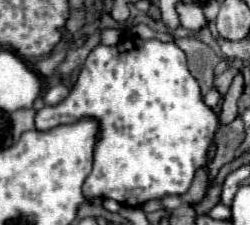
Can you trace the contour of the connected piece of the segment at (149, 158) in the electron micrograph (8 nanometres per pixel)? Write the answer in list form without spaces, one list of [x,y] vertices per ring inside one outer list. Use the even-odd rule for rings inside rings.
[[[122,36],[116,46],[96,46],[88,54],[70,96],[58,106],[44,106],[36,112],[36,130],[46,132],[84,118],[92,118],[100,126],[94,146],[94,168],[82,188],[84,196],[112,198],[124,206],[136,208],[154,198],[184,194],[196,170],[208,162],[208,148],[218,128],[218,118],[214,110],[202,102],[200,86],[186,66],[184,52],[174,42],[142,40],[138,36]]]

